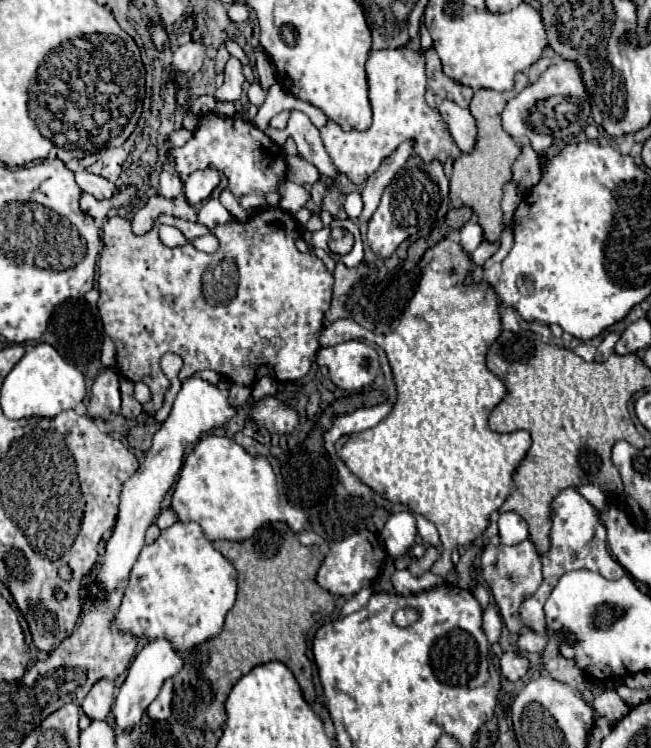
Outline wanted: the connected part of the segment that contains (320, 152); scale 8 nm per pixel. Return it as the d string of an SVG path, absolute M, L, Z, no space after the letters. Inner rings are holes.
M294 110L288 120L288 126L284 130L267 131L266 129L265 133L279 146L283 146L288 136L294 138L294 142L298 146L298 154L306 162L314 164L322 176L330 176L330 178L340 176L338 168L332 164L326 148L322 144L318 128L310 122L310 118L304 112Z

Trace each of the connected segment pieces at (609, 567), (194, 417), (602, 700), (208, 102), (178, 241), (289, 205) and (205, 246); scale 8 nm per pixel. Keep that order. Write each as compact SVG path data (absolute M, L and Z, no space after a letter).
M566 488L564 492L560 492L552 504L552 530L550 530L550 550L546 554L542 554L542 574L544 580L540 584L540 588L534 594L528 594L524 598L524 602L520 604L518 612L520 612L520 620L524 626L532 628L538 634L546 634L546 618L544 618L544 602L550 596L552 588L558 584L560 576L564 576L564 572L572 572L572 570L592 570L598 572L604 578L616 580L622 578L626 572L624 568L608 554L608 546L606 546L606 530L600 522L598 510L588 504L584 500L584 496L580 496L576 492L576 488Z
M190 376L182 384L182 390L178 392L176 402L172 406L172 412L170 412L168 420L162 422L160 430L154 434L152 448L148 450L144 462L136 470L136 474L132 478L128 478L122 486L114 532L112 532L110 540L106 542L104 556L100 558L100 562L96 562L92 572L88 572L80 580L80 586L82 586L80 598L82 598L84 608L94 602L104 602L110 596L110 592L124 586L124 582L128 580L130 570L132 570L134 562L138 560L138 554L144 546L144 534L146 534L148 526L156 520L156 516L160 514L162 498L166 496L166 492L174 486L174 482L178 478L178 472L182 468L184 450L188 446L192 446L196 440L200 440L200 436L208 434L212 428L224 426L234 416L234 412L236 410L228 404L228 390L220 390L196 376Z
M604 690L602 694L598 694L598 696L594 698L594 710L596 710L600 716L616 722L616 720L620 720L620 718L626 716L628 706L622 702L622 698L620 698L614 690Z
M198 96L198 98L194 100L194 104L192 104L192 112L194 112L194 114L210 112L210 110L214 110L214 106L216 106L214 96Z
M161 225L159 228L159 238L162 243L170 248L183 245L185 237L175 227L168 225Z
M284 180L280 184L280 208L290 212L290 214L296 214L308 200L310 200L310 190L306 190L302 184L296 184L296 182L290 182L290 180Z
M206 235L192 241L192 244L201 251L206 253L215 252L219 246L217 238L213 235Z

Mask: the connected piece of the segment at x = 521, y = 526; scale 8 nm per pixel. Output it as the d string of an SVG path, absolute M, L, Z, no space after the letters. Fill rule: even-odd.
M504 512L498 518L500 528L500 542L502 544L518 544L528 538L528 526L516 512Z

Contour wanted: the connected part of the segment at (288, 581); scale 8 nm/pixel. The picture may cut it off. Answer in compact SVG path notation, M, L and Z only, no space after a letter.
M266 524L244 542L218 540L214 542L214 548L226 558L230 558L226 552L238 552L238 556L232 560L232 566L238 572L236 604L230 608L222 632L216 638L192 648L184 658L184 666L174 678L172 702L176 720L200 730L218 730L226 722L224 702L228 692L236 680L258 666L258 662L276 660L288 664L304 692L306 702L312 702L314 684L310 660L306 658L304 636L314 624L316 612L326 616L334 610L332 594L316 584L316 572L324 560L324 554L318 550L318 546L300 544L294 530L290 530L286 524Z

